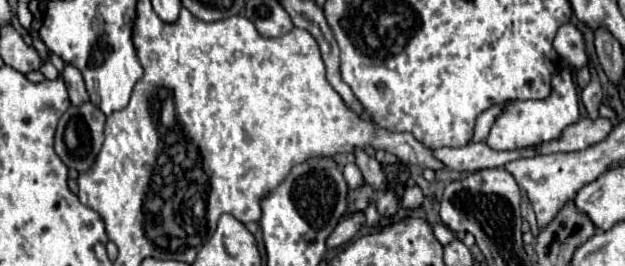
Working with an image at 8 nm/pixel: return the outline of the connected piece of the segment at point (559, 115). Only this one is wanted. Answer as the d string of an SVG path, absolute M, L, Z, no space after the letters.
M561 62L557 66L557 72L553 76L553 88L551 94L545 100L525 100L525 102L509 102L509 106L503 110L503 114L495 120L491 134L487 138L489 148L493 150L525 150L525 148L537 148L545 142L559 140L563 130L575 122L581 120L579 114L579 98L575 94L575 84L571 80L569 66Z

